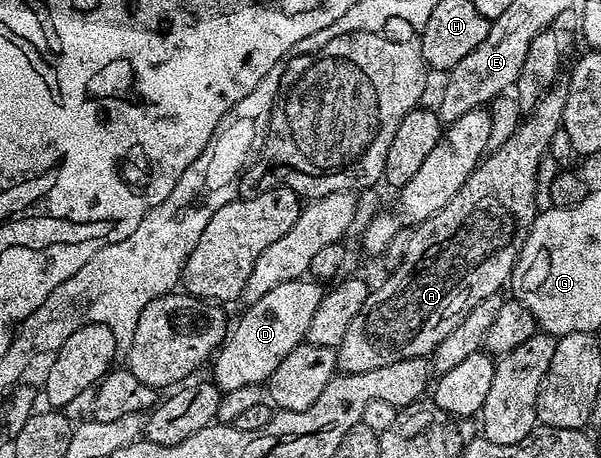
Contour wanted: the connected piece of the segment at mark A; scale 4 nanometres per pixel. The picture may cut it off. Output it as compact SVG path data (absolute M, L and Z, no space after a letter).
M558 82L542 94L514 133L478 163L459 194L455 194L455 198L451 198L451 202L430 220L424 220L412 229L413 237L405 244L402 264L378 288L370 291L367 302L363 302L363 310L359 310L351 326L347 326L347 334L337 348L337 367L342 373L379 370L379 366L391 366L391 362L428 357L435 346L459 326L462 318L479 306L479 302L498 295L502 291L500 288L506 287L523 250L523 242L527 242L527 234L537 217L537 174L548 153L551 138L561 127L563 106L567 106L567 83Z

